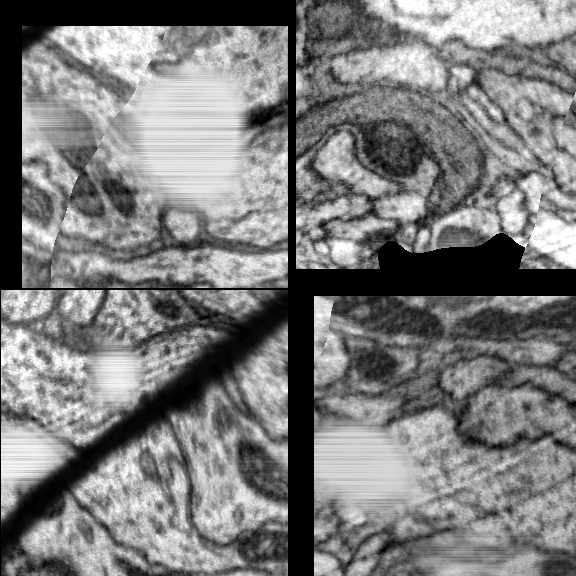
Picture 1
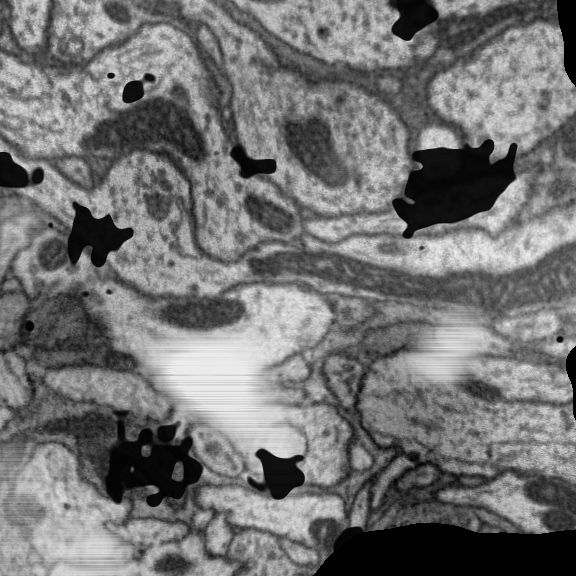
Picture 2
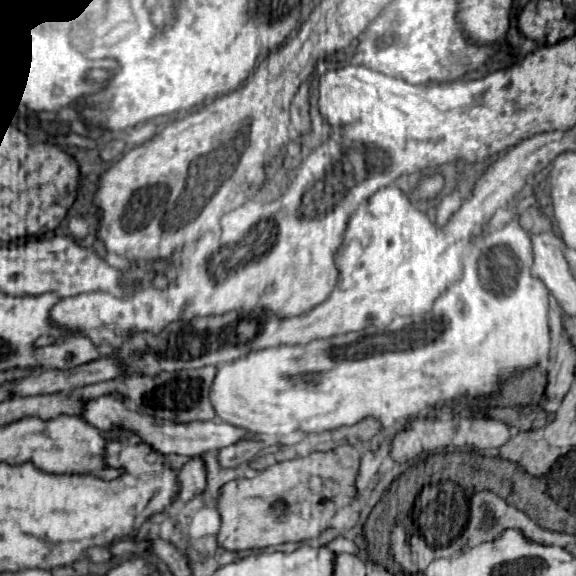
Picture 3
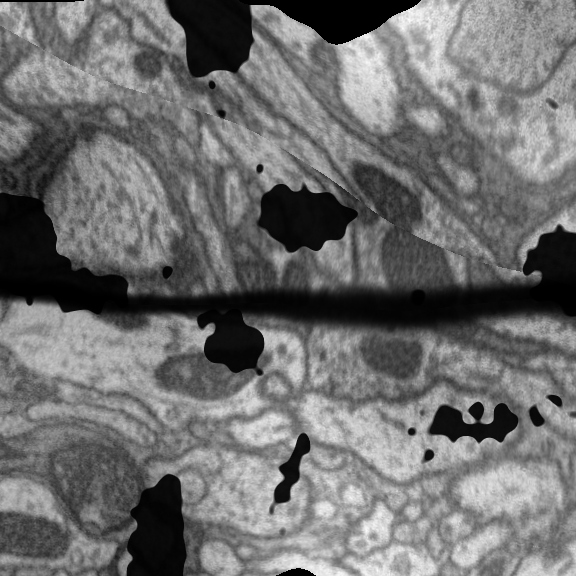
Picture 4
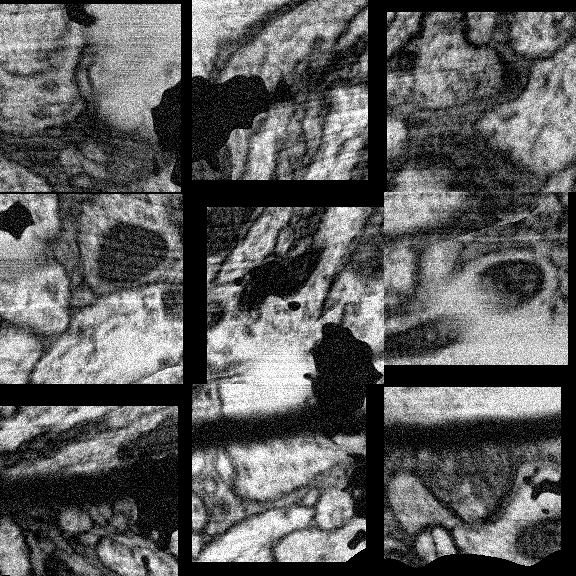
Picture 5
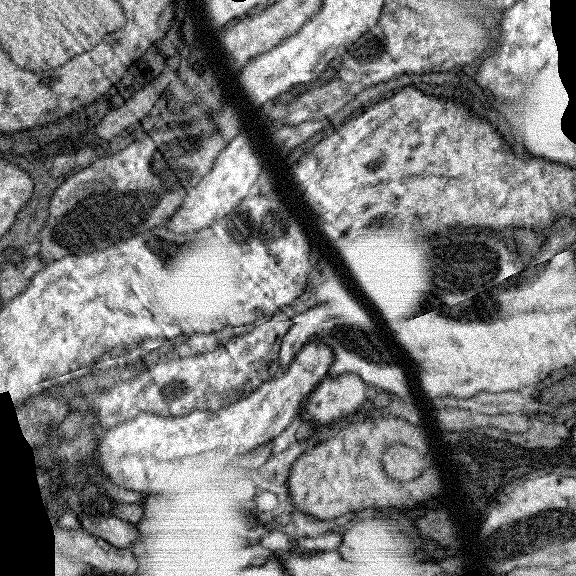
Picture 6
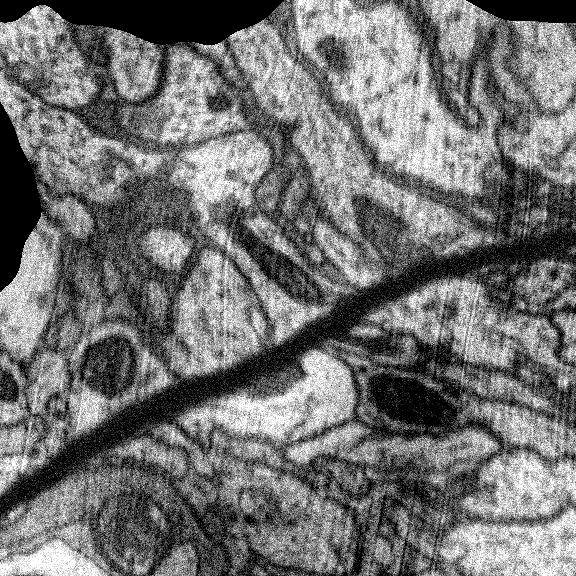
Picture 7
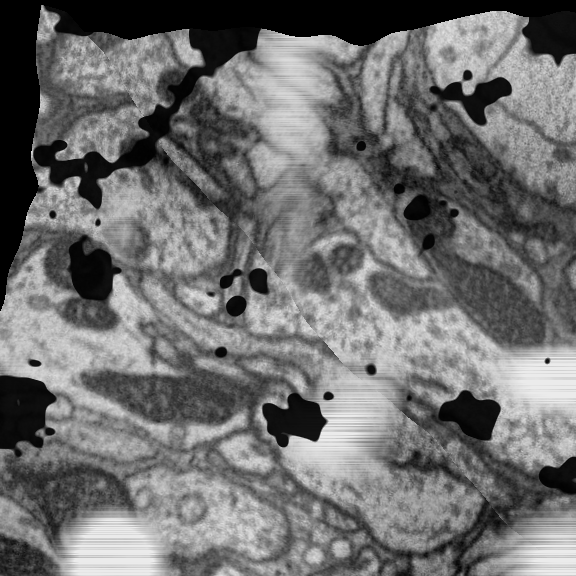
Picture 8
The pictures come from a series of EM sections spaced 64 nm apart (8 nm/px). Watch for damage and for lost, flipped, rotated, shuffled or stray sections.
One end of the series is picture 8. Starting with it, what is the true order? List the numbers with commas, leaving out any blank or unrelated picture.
8, 6, 4, 5, 7, 3, 1, 2

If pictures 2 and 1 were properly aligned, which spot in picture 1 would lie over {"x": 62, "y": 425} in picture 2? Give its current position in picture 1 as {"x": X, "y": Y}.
{"x": 352, "y": 106}

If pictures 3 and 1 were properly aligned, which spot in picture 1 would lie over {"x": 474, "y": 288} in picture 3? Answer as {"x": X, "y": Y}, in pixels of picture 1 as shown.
{"x": 68, "y": 511}

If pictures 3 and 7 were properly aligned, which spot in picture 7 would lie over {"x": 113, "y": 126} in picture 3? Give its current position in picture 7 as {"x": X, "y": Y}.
{"x": 511, "y": 203}

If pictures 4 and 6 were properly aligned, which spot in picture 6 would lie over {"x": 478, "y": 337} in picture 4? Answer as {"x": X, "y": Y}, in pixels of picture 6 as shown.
{"x": 98, "y": 372}

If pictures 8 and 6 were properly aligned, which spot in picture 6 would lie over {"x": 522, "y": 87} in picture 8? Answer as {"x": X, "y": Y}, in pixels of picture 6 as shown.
{"x": 89, "y": 17}

